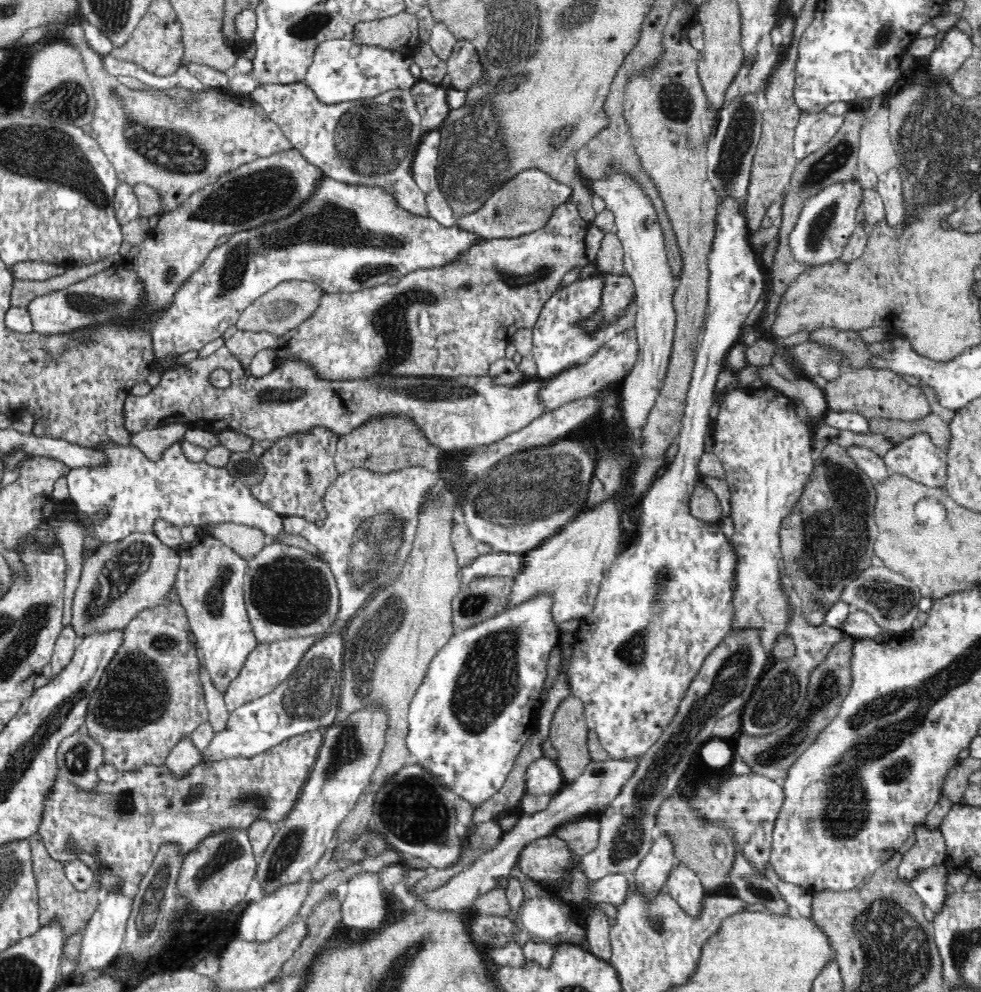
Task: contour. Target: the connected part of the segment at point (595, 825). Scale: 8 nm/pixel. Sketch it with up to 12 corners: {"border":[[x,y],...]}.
{"border":[[585,814],[555,829],[575,856],[598,848],[598,816]]}

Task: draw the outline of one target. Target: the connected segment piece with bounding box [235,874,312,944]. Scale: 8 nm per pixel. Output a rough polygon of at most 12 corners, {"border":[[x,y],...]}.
{"border":[[309,874],[244,906],[235,938],[272,940],[296,918]]}

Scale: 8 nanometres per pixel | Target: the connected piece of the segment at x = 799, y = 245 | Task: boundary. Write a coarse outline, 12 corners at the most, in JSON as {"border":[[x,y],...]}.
{"border":[[859,181],[806,200],[788,238],[810,267],[839,260],[863,200]]}

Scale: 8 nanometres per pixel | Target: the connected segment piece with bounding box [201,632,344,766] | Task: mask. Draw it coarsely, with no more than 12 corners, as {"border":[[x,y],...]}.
{"border":[[342,632],[316,640],[270,694],[229,713],[201,754],[250,758],[332,725]]}

